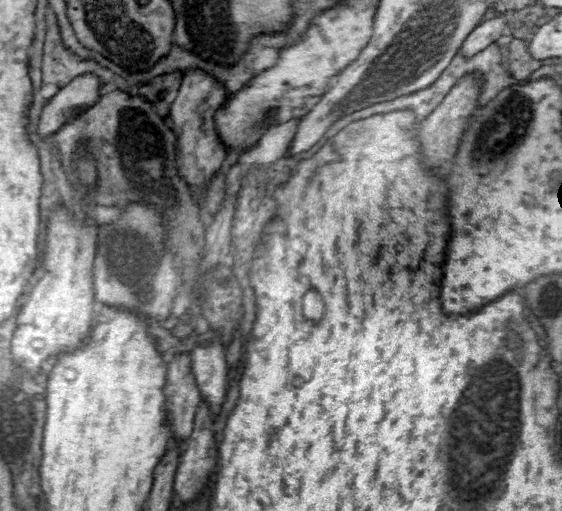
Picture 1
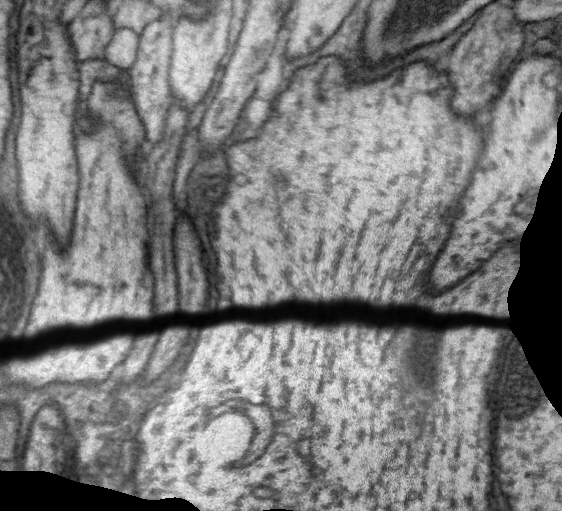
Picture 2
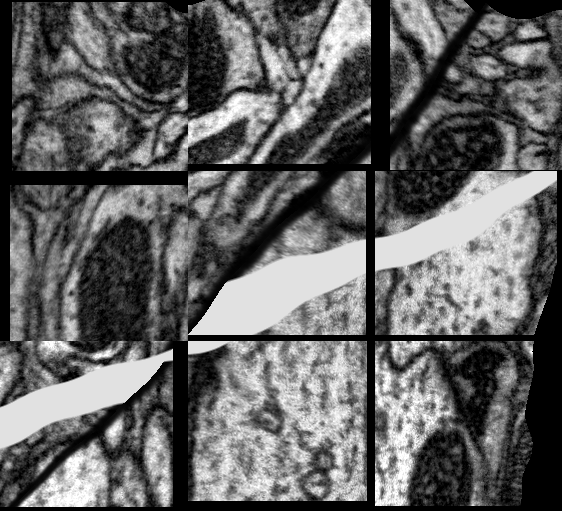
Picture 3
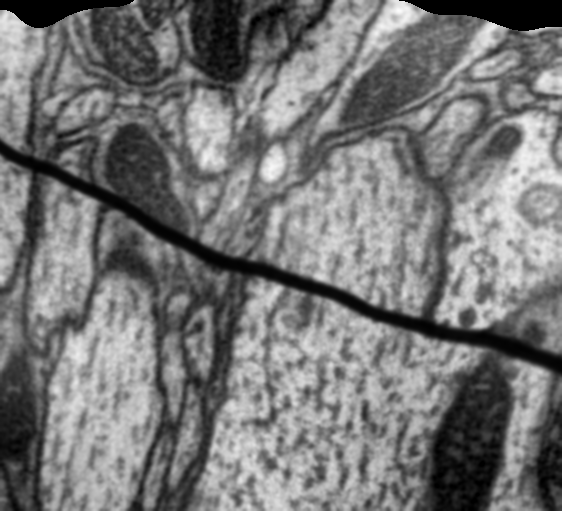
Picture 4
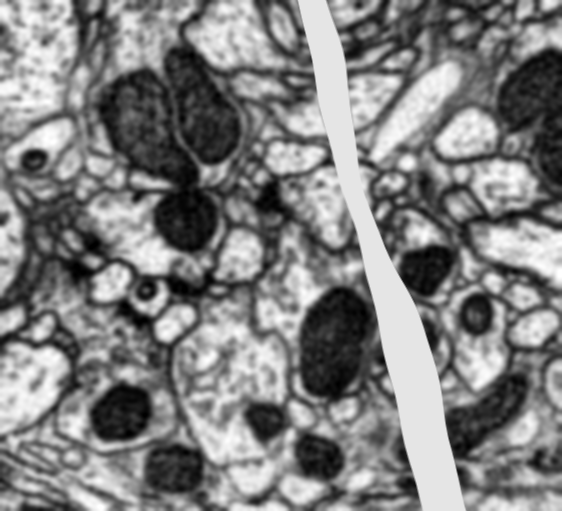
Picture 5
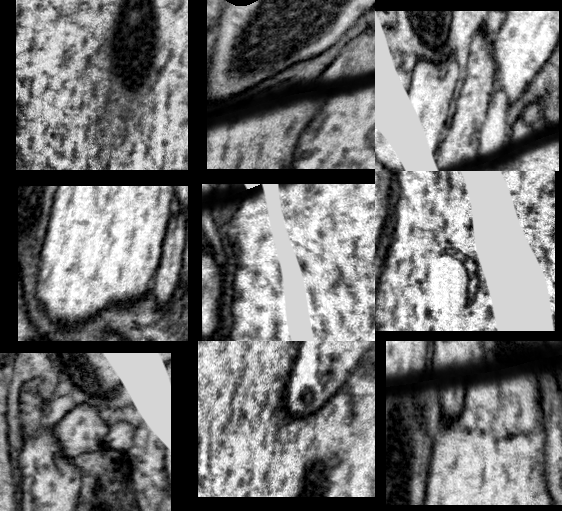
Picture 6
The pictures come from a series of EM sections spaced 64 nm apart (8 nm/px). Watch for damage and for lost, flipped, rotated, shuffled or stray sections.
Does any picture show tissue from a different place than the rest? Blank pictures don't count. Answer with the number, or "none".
5

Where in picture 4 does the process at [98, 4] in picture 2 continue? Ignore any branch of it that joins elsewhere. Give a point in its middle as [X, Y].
[94, 104]

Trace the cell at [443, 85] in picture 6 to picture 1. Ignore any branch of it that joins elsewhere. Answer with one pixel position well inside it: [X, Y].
[201, 151]

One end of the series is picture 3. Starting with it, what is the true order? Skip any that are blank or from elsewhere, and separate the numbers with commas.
3, 1, 4, 6, 2

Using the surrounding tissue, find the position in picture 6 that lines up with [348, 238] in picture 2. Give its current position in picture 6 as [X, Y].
[214, 341]

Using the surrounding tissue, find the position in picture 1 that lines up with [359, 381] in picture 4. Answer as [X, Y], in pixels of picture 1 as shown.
[373, 364]

